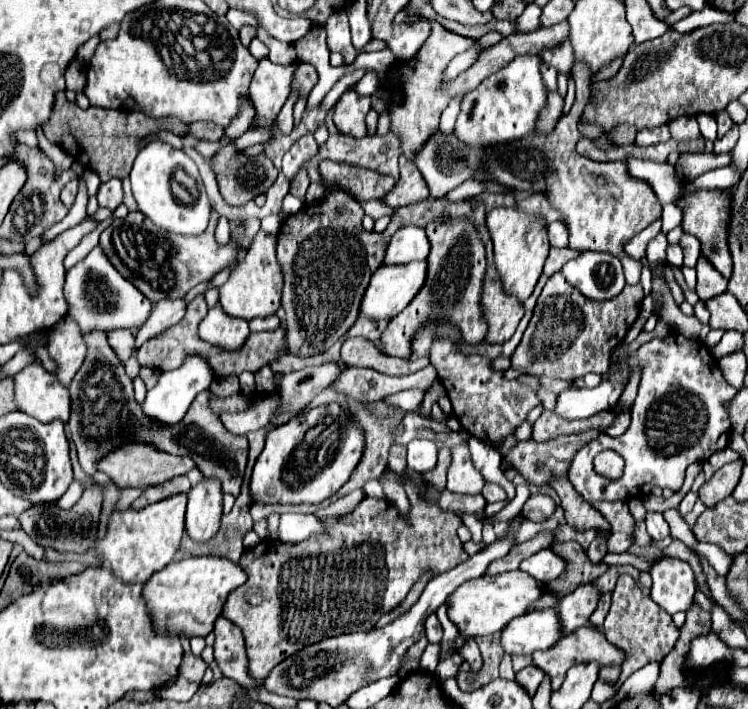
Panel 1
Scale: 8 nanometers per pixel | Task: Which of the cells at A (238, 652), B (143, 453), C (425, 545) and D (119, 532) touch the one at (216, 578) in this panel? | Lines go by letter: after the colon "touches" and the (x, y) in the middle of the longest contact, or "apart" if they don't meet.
A: touches (215, 621)
B: apart
C: touches (237, 587)
D: touches (156, 570)

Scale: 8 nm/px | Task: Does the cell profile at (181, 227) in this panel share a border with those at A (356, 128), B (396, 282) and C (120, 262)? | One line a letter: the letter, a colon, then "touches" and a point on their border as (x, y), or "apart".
A: apart
B: apart
C: touches (169, 231)

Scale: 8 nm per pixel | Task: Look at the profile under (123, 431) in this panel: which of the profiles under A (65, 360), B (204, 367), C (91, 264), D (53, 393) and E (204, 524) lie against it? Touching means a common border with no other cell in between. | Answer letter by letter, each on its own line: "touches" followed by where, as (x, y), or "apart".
A: touches (82, 362)
B: touches (176, 422)
C: touches (95, 330)
D: touches (70, 404)
E: touches (217, 480)

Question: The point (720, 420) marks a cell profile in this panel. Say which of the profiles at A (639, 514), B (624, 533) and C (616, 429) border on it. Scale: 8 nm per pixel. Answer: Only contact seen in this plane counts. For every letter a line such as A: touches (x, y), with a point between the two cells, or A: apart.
A: touches (633, 497)
B: touches (610, 501)
C: touches (624, 432)

